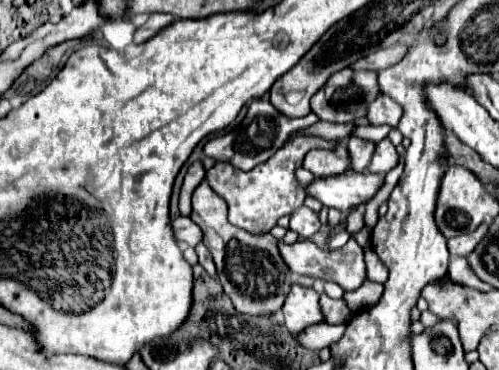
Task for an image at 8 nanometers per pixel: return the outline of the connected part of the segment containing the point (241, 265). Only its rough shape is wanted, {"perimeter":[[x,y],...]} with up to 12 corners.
{"perimeter":[[206,180],[190,218],[238,312],[278,312],[294,282],[272,234],[226,220]]}

